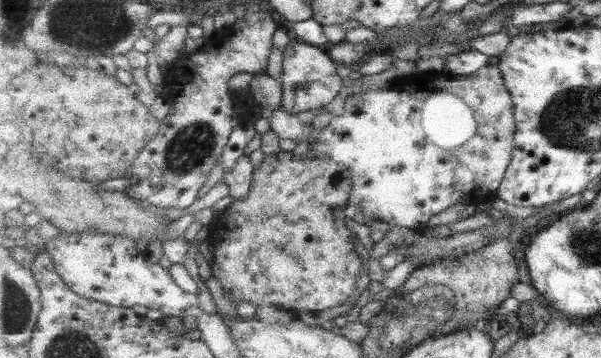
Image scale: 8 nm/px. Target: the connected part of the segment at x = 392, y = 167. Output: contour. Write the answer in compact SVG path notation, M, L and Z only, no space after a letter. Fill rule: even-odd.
M496 66L483 67L479 72L469 75L461 76L461 79L455 79L455 93L443 91L429 97L425 100L421 110L421 120L423 125L415 125L415 87L411 83L400 85L398 82L391 88L376 89L371 87L358 93L356 96L352 95L345 101L344 112L341 115L333 116L332 121L316 135L316 139L309 144L309 152L307 157L323 157L329 161L346 165L352 171L353 191L350 197L350 211L353 208L361 208L365 217L374 220L378 217L379 221L386 223L395 223L401 227L409 229L417 229L421 225L427 225L435 215L443 213L445 209L449 209L455 203L471 204L473 202L485 203L493 197L497 197L496 191L501 187L509 164L512 163L512 156L516 148L516 104L513 101L512 93L508 90L505 84L505 77L501 74L501 68Z

